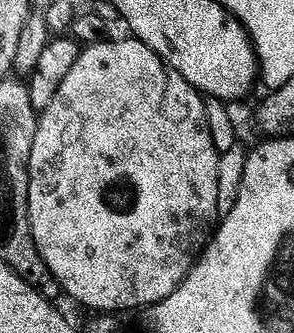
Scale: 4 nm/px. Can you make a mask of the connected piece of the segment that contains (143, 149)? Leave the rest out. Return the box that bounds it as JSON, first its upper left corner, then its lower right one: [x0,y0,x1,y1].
[26,37,219,313]

